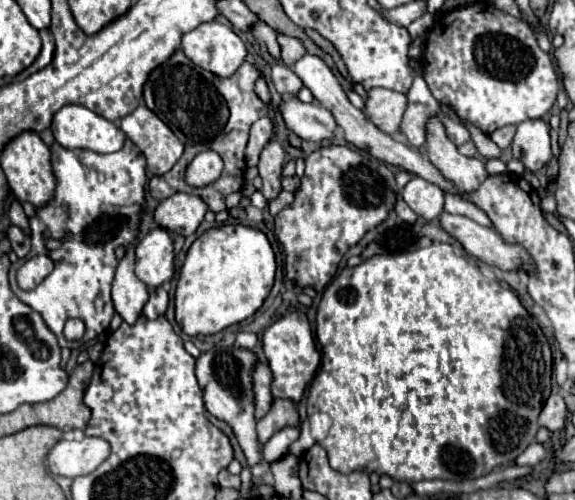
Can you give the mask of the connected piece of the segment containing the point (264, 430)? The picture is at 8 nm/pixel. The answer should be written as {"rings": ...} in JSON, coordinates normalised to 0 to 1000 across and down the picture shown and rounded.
{"rings":[[[494,798],[473,802],[473,818],[466,822],[466,830],[459,830],[459,838],[449,842],[449,854],[445,854],[452,894],[459,894],[463,882],[490,854],[497,854],[497,850],[522,854],[522,848],[520,828],[511,806],[494,802]]]}

